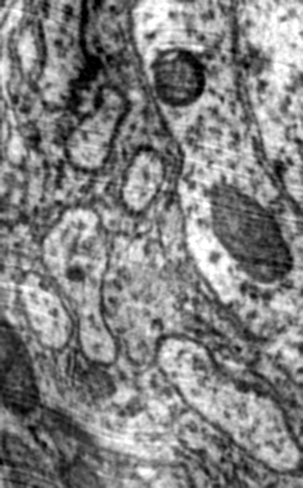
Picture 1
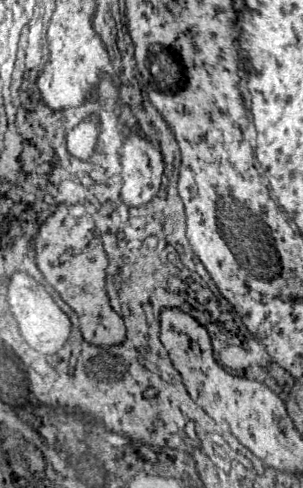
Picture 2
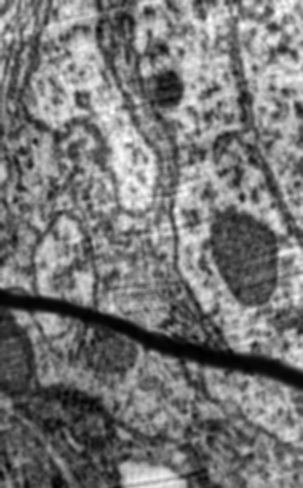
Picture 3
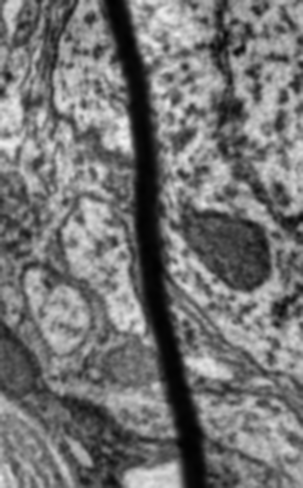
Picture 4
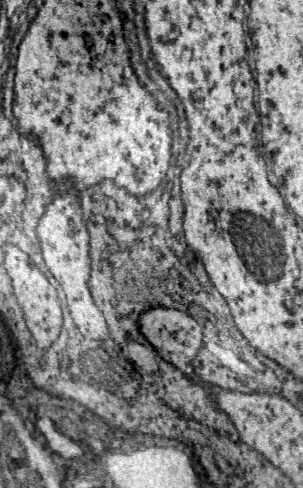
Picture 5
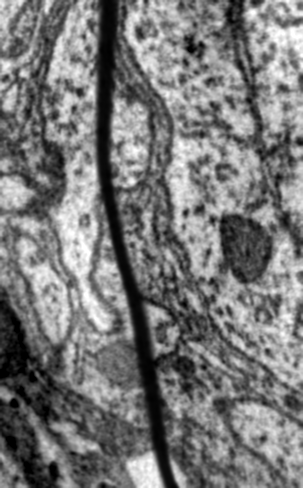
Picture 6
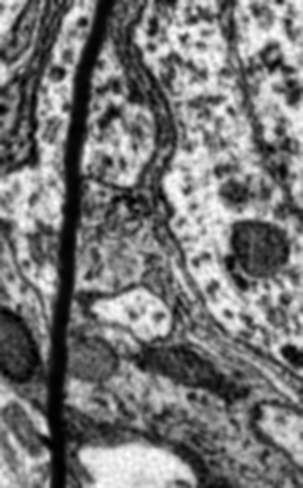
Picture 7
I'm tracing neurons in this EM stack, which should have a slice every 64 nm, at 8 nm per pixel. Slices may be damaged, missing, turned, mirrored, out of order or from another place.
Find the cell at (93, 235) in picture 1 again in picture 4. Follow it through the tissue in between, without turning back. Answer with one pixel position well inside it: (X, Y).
(95, 237)

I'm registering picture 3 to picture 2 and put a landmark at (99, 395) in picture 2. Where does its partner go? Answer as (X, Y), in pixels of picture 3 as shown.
(99, 385)

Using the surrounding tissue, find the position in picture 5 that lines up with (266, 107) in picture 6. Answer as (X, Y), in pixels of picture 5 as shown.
(269, 107)

